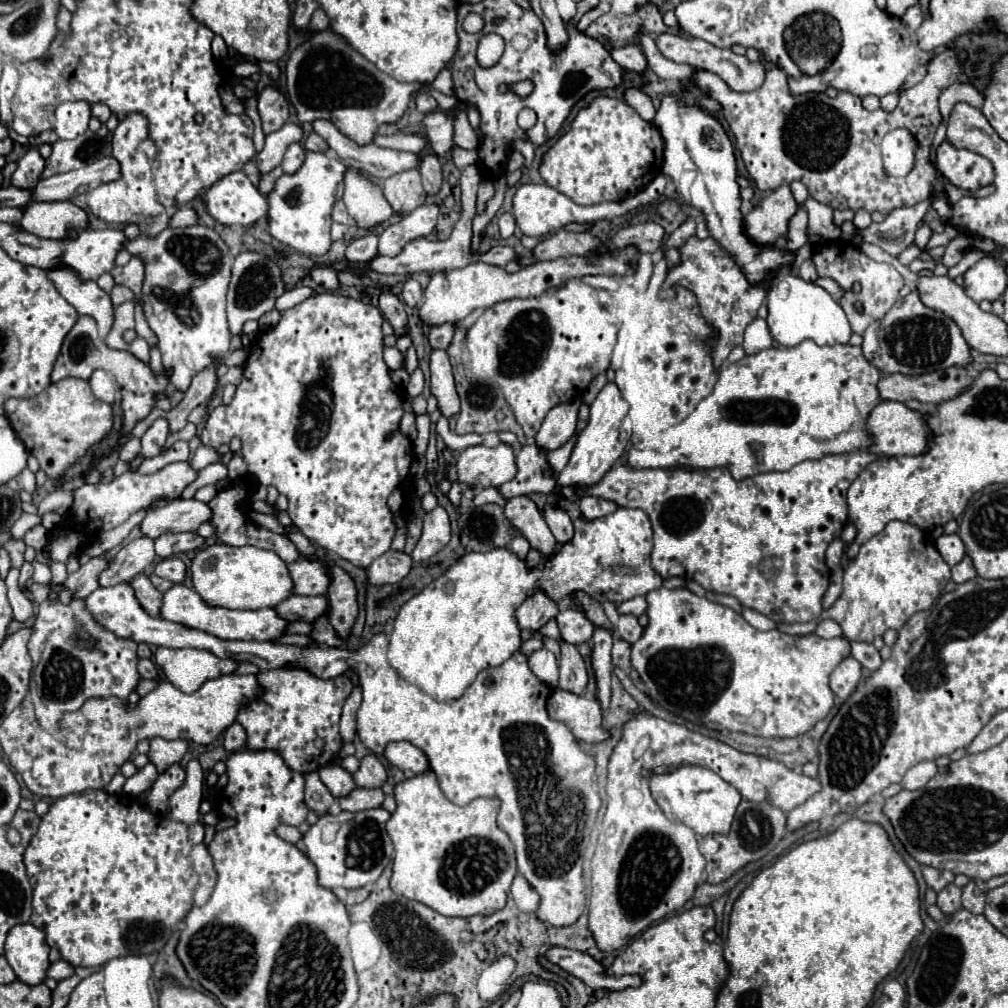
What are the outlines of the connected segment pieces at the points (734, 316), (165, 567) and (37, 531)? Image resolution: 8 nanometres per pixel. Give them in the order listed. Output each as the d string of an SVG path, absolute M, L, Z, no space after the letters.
M696 235L688 239L688 243L680 249L682 255L682 265L674 267L666 281L664 287L660 291L660 299L672 299L674 293L674 285L682 285L690 291L694 291L694 295L698 297L698 305L700 305L700 313L702 317L716 329L714 337L716 337L716 345L712 351L712 359L714 365L720 367L728 353L742 343L742 335L748 323L752 323L752 319L756 319L758 307L762 305L764 297L766 297L766 283L764 285L750 285L744 277L744 273L734 265L732 257L712 239L704 239L700 241Z
M168 557L168 559L162 559L160 563L156 563L154 573L172 583L182 583L186 579L186 565L178 557Z
M36 525L36 527L32 527L32 529L26 533L24 543L30 545L30 547L34 547L34 549L42 549L42 547L48 543L48 535L50 535L50 533L48 533L42 525Z

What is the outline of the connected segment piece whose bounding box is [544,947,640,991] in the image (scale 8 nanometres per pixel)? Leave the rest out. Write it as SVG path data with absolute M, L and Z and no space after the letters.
M550 947L544 957L564 969L566 973L578 977L584 981L590 989L600 991L600 989L610 989L610 991L620 991L626 987L638 987L640 977L638 975L622 975L622 977L608 977L604 975L604 967L594 961L590 955L574 951L574 949L564 949L564 947Z

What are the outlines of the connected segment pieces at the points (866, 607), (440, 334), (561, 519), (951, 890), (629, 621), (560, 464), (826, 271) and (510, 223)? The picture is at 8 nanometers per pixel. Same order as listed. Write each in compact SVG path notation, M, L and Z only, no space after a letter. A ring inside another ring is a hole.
M890 521L880 533L876 533L872 539L860 545L860 551L854 559L848 559L844 569L842 595L834 601L830 609L822 611L822 619L836 621L842 627L844 637L848 641L872 643L874 637L884 635L884 631L900 629L914 613L932 607L948 581L950 581L950 565L936 551L932 537L916 525Z
M446 323L440 327L432 327L430 329L430 347L432 349L448 349L448 345L452 343L452 335L454 335L454 325Z
M548 503L544 509L544 519L560 545L564 545L564 543L568 543L568 539L572 539L574 527L572 527L572 519L564 507L558 507L556 503Z
M950 883L950 885L946 885L942 891L938 891L938 901L936 901L936 905L940 907L942 913L952 915L952 913L960 911L960 895L962 895L962 889L956 887L954 883Z
M620 615L620 621L616 625L616 633L622 641L632 645L636 639L640 639L642 627L638 625L638 619L634 615Z
M572 437L572 439L570 439L566 445L562 445L560 449L554 449L554 451L548 451L548 453L546 453L550 471L552 471L554 477L566 467L566 463L568 463L568 459L570 459L570 453L572 453L572 449L574 449L574 443L576 443L576 437Z
M838 239L838 241L828 241L828 243L824 243L822 249L818 249L818 251L814 253L812 259L814 259L814 263L816 263L816 269L818 269L818 275L820 275L820 277L832 277L832 279L838 281L838 285L846 291L846 295L840 299L840 305L842 305L842 309L846 311L846 317L848 317L848 321L850 321L850 325L852 325L852 331L858 333L858 335L862 335L870 323L880 321L880 319L890 311L890 307L892 307L892 305L896 303L896 299L898 299L900 289L904 287L904 279L902 279L902 275L900 275L896 269L892 269L892 267L886 265L886 263L876 263L876 261L872 261L872 259L866 257L856 245L846 243L846 241L840 241L840 239ZM854 283L860 283L860 287L862 287L860 293L854 293L854 291L852 291L852 285L854 285ZM856 299L864 305L864 313L858 313L858 311L854 309Z
M502 213L502 217L498 219L498 227L500 227L500 235L504 239L512 237L516 233L516 221L514 221L512 213Z

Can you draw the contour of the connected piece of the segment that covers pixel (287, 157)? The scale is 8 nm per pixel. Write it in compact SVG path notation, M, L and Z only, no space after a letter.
M294 143L294 145L290 145L288 151L284 153L284 159L282 159L280 167L282 167L284 173L292 175L292 173L296 173L296 171L302 167L304 159L306 159L306 151L304 151L304 147L302 147L300 143Z

